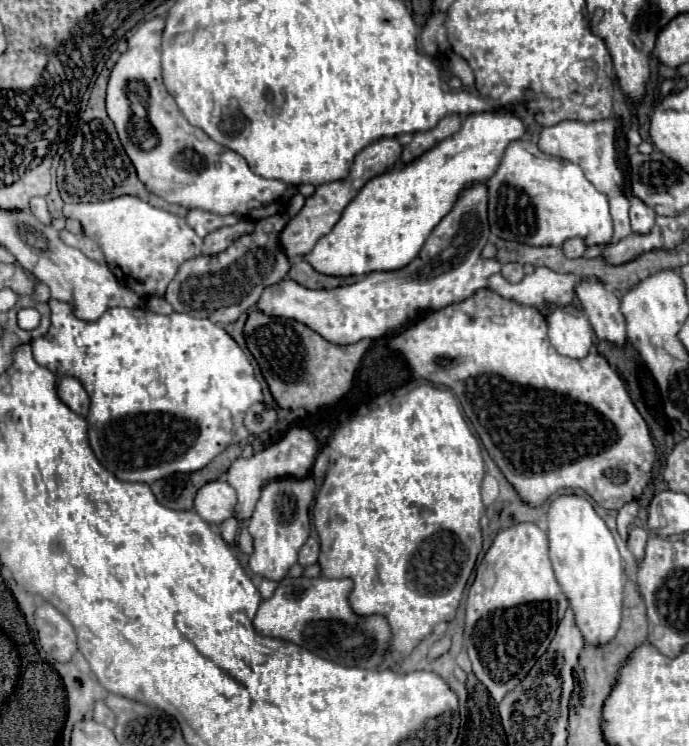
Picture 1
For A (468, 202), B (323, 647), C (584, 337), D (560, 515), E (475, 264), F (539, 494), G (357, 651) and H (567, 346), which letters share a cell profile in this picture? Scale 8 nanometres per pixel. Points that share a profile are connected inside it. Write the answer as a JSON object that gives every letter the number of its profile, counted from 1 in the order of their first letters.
{"A":1,"B":2,"C":3,"D":4,"E":1,"F":5,"G":2,"H":3}

